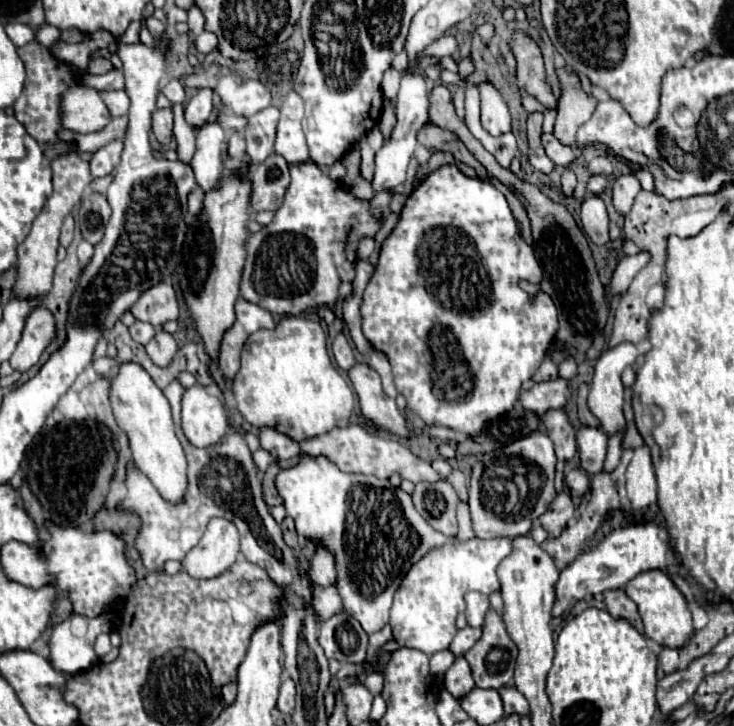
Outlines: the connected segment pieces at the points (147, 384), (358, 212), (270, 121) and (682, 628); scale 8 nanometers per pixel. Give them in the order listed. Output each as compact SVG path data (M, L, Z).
M125 363L119 367L111 381L111 407L119 427L129 435L135 467L149 477L165 501L181 503L187 493L187 459L175 435L169 401L141 365Z
M315 163L291 165L291 183L273 221L247 239L247 263L241 295L277 315L301 315L307 309L335 305L342 279L354 279L355 251L361 233L375 236L381 223L371 217L369 201L353 199Z
M267 107L249 119L245 139L247 139L247 153L253 165L263 163L273 153L277 121L279 121L277 107Z
M645 571L643 575L637 575L635 579L631 579L631 583L627 583L625 591L627 595L631 595L631 599L635 599L639 607L645 635L651 641L655 641L659 647L681 649L691 639L693 621L691 621L691 611L687 607L687 601L663 571Z

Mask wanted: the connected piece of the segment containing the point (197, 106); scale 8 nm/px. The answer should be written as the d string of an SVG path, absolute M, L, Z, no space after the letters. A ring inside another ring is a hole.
M199 89L195 97L191 97L189 105L185 107L185 121L191 125L191 127L199 127L199 125L205 125L209 115L211 115L211 97L213 97L213 91L211 89Z

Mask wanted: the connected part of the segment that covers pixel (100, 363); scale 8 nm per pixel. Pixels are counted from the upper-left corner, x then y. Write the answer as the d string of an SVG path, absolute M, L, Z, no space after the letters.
M101 357L101 359L95 359L95 371L99 373L99 375L109 375L113 369L115 369L115 359L111 359L111 357Z

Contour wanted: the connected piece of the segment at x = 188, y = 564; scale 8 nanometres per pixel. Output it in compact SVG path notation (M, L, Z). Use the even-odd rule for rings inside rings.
M211 519L201 541L183 559L183 569L197 579L227 571L239 555L239 533L229 519Z

